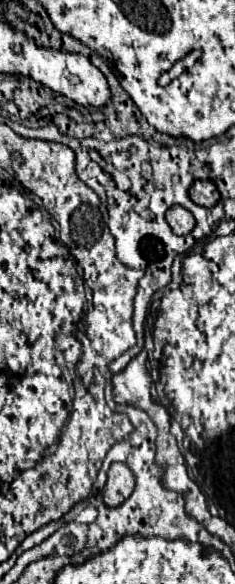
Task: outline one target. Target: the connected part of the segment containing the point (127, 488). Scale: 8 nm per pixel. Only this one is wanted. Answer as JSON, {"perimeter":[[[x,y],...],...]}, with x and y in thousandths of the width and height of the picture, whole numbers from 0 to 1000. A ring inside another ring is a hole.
{"perimeter":[[[485,791],[460,805],[460,825],[434,846],[451,866],[511,866],[562,846],[570,829],[579,822],[562,805],[519,791]]]}

